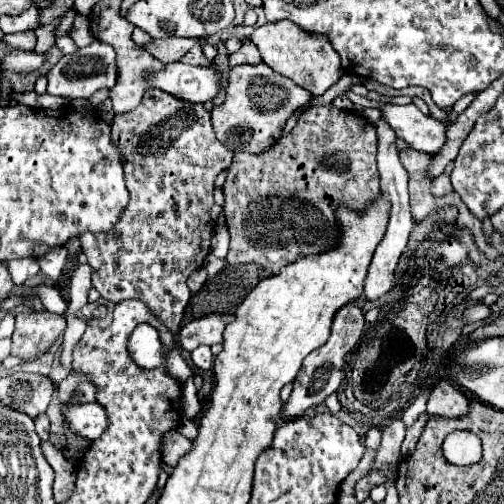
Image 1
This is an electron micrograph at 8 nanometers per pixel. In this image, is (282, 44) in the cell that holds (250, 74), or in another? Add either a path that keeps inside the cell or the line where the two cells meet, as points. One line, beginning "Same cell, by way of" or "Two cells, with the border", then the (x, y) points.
Two cells, with the border (262, 62), (271, 67), (273, 71), (288, 77), (297, 85), (303, 87), (303, 89), (309, 90), (312, 96)

